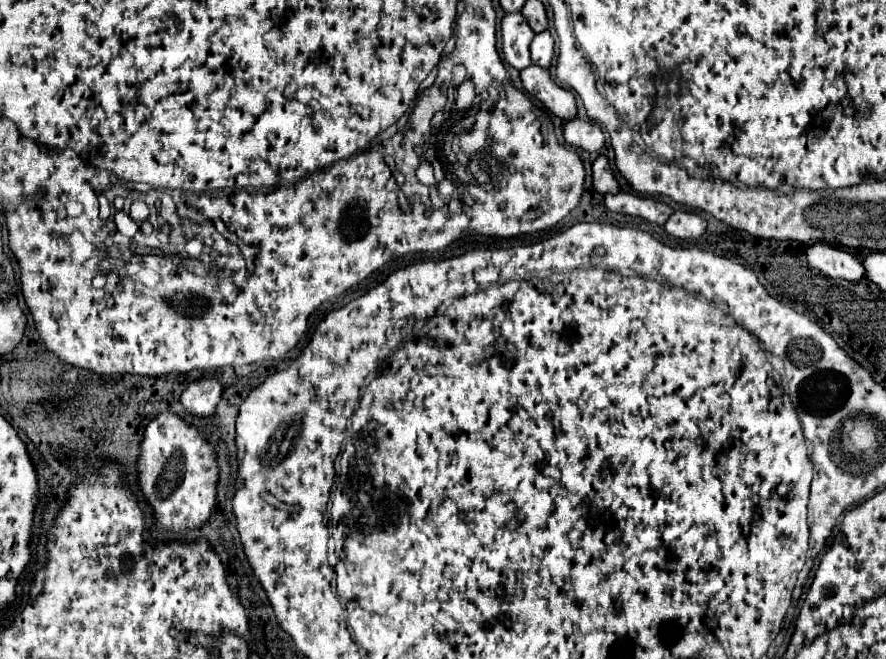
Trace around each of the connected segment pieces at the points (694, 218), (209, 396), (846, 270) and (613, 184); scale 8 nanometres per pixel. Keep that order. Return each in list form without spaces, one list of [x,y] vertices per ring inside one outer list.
[[[675,211],[667,223],[663,225],[665,231],[673,237],[679,239],[699,239],[705,229],[707,229],[707,221],[695,213],[687,213],[687,211]]]
[[[199,379],[189,383],[181,395],[181,403],[187,413],[195,417],[209,417],[221,399],[221,385],[217,379]]]
[[[815,243],[807,247],[807,261],[811,267],[819,269],[827,277],[859,281],[865,275],[865,267],[851,253],[833,247],[829,243]]]
[[[599,155],[595,161],[593,161],[593,167],[591,167],[591,179],[593,179],[593,189],[597,193],[619,193],[621,187],[609,167],[609,159],[605,155]]]

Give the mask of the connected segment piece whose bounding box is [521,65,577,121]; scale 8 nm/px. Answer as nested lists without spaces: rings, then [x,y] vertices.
[[[529,65],[527,69],[521,71],[521,83],[523,83],[525,91],[529,95],[537,97],[555,117],[561,117],[565,121],[575,117],[577,109],[575,109],[573,93],[559,87],[557,83],[553,83],[547,69]]]

